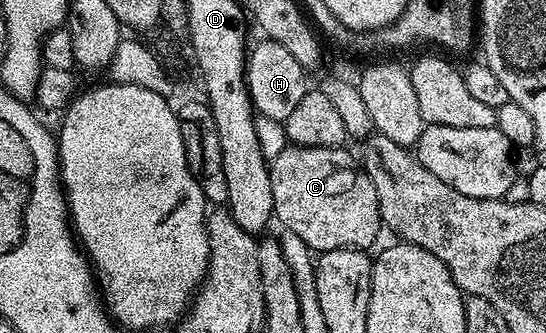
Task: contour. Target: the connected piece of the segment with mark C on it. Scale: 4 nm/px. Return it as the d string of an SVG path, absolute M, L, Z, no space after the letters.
M288 147L280 152L279 157L271 161L271 195L273 196L273 216L286 229L290 229L303 239L313 251L326 253L332 249L368 250L369 244L383 229L381 213L377 209L377 196L371 179L360 164L353 162L348 148L303 149Z

